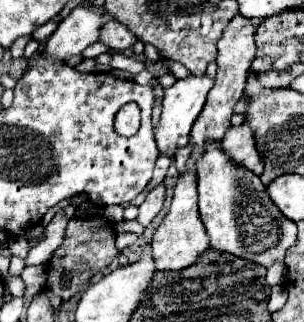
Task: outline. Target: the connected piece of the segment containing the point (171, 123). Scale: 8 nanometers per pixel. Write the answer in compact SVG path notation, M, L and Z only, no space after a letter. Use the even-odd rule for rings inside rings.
M188 76L184 80L176 80L176 84L168 90L164 90L164 98L162 98L162 112L160 112L160 118L158 118L158 124L154 128L154 134L156 134L156 146L160 150L160 154L164 156L172 156L178 148L186 146L188 144L188 134L190 134L190 128L194 124L194 120L198 118L204 102L206 102L206 94L208 90L212 88L214 80L208 78L208 76Z

